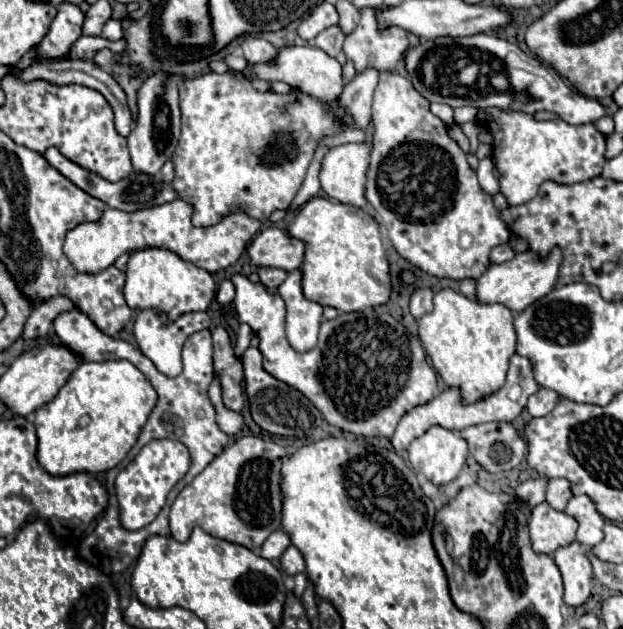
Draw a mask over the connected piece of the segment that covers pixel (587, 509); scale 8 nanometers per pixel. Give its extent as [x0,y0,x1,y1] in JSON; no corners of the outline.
[564,496,604,546]

